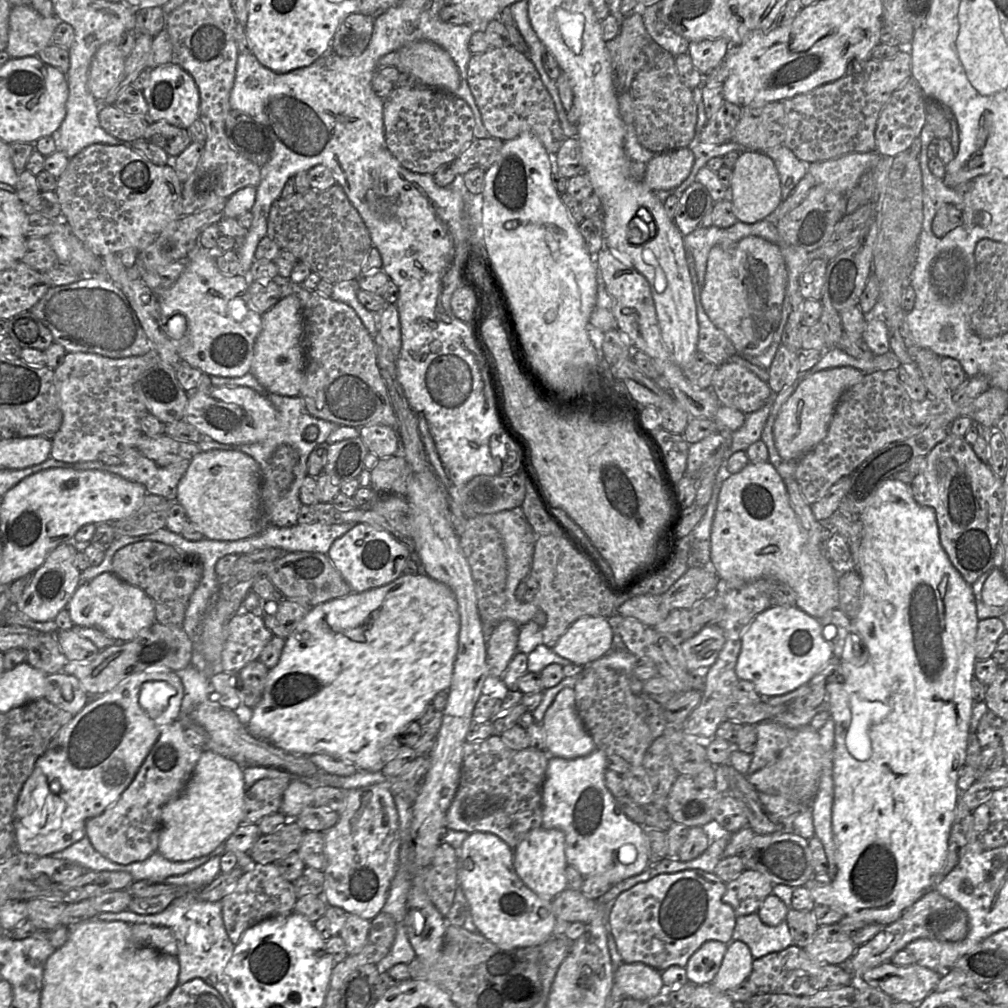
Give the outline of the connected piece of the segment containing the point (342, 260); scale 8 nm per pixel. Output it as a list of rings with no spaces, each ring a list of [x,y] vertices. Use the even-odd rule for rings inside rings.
[[[335,183],[327,190],[309,188],[305,193],[294,193],[287,198],[273,202],[267,218],[267,236],[281,249],[288,250],[298,260],[306,263],[314,272],[331,284],[357,280],[361,275],[362,264],[372,247],[367,226],[359,212],[348,199],[343,188]]]

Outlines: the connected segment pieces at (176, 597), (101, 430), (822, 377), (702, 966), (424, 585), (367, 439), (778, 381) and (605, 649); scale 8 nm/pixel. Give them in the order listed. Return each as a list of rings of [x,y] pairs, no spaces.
[[[139,541],[116,551],[112,563],[114,574],[141,588],[153,600],[157,622],[183,626],[190,597],[203,575],[203,566],[198,557],[161,542]]]
[[[152,351],[146,355],[142,356],[130,356],[126,358],[110,358],[105,357],[95,353],[84,353],[84,352],[74,352],[67,353],[63,363],[54,369],[55,376],[55,386],[60,399],[60,407],[63,414],[63,420],[60,429],[55,434],[52,440],[52,448],[50,452],[50,457],[63,462],[84,462],[84,461],[94,461],[98,460],[98,455],[101,452],[113,453],[121,458],[125,451],[129,448],[136,448],[139,438],[143,435],[141,429],[141,418],[148,412],[145,404],[141,400],[139,394],[139,378],[144,370],[149,365],[149,361],[152,357],[158,357],[155,351]]]
[[[842,366],[820,370],[804,378],[782,405],[773,426],[773,438],[779,455],[797,462],[827,435],[829,424],[841,396],[859,383],[864,374],[860,370]]]
[[[716,940],[705,942],[685,966],[688,982],[695,985],[711,983],[719,971],[726,950],[725,943]]]
[[[401,575],[393,582],[365,592],[352,592],[349,595],[333,599],[311,607],[292,633],[285,639],[285,645],[277,665],[267,674],[260,702],[251,709],[246,728],[255,739],[266,741],[288,753],[310,756],[325,753],[352,762],[358,770],[381,772],[384,763],[381,748],[388,738],[396,737],[411,722],[417,721],[426,706],[441,691],[448,690],[453,673],[453,664],[457,652],[459,614],[457,602],[452,591],[427,575]]]
[[[369,425],[359,428],[359,436],[370,452],[379,459],[399,452],[399,436],[396,430],[384,425]]]
[[[780,344],[768,369],[768,374],[767,384],[773,393],[777,394],[791,386],[799,376],[798,353]]]
[[[583,616],[569,626],[552,650],[573,664],[587,666],[613,649],[613,635],[608,617]]]

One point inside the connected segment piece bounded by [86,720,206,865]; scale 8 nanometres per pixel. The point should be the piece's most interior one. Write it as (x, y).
(128, 831)

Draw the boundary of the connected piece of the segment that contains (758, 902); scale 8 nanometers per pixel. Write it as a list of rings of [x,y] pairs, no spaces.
[[[744,870],[726,883],[722,901],[733,908],[736,916],[757,913],[764,900],[772,894],[773,886],[764,874]]]

